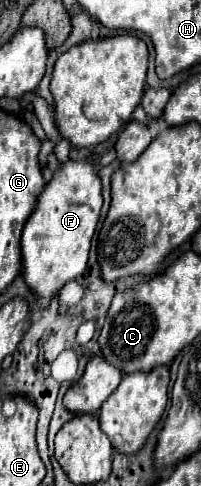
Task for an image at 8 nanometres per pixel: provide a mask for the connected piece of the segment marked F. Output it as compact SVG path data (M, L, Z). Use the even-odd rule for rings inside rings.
M88 154L84 160L68 160L60 164L52 180L46 182L44 190L40 192L36 208L30 214L22 232L22 266L24 266L22 274L26 284L40 296L42 306L48 306L52 296L56 296L66 282L74 280L86 270L90 240L100 218L100 208L102 208L102 182L94 168L94 154Z

